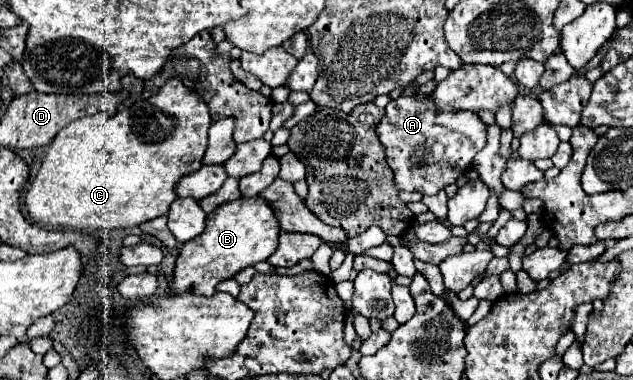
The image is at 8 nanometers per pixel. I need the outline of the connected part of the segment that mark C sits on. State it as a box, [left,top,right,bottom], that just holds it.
[23,78,211,230]

